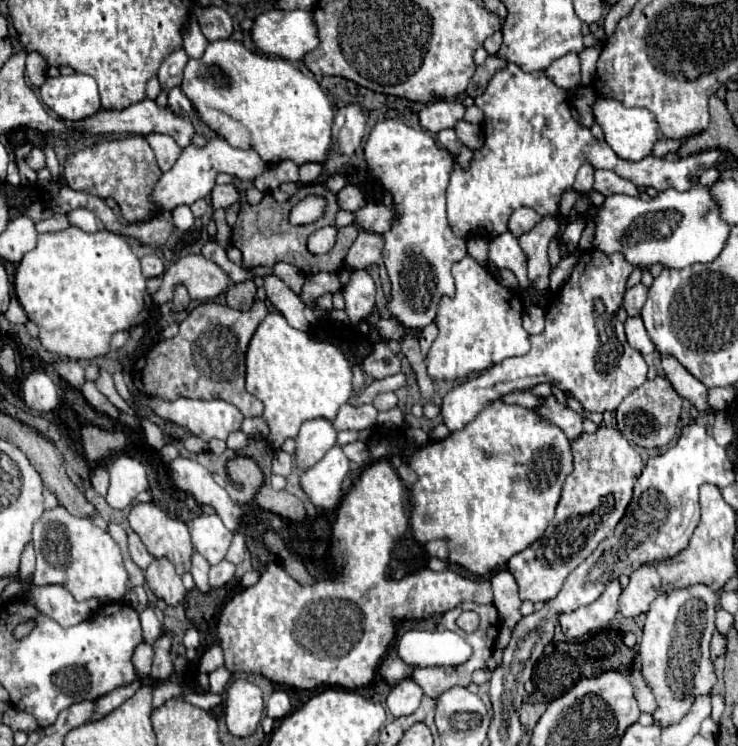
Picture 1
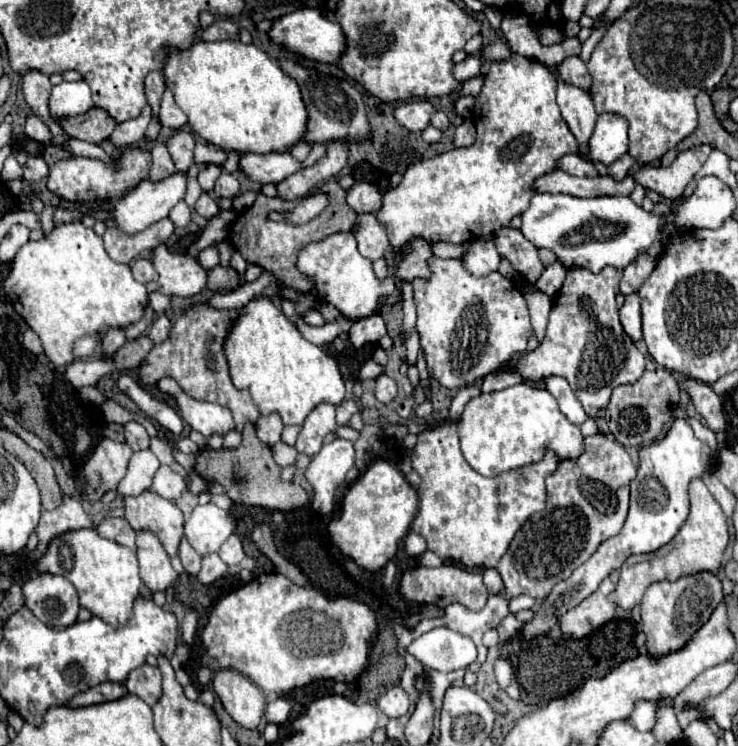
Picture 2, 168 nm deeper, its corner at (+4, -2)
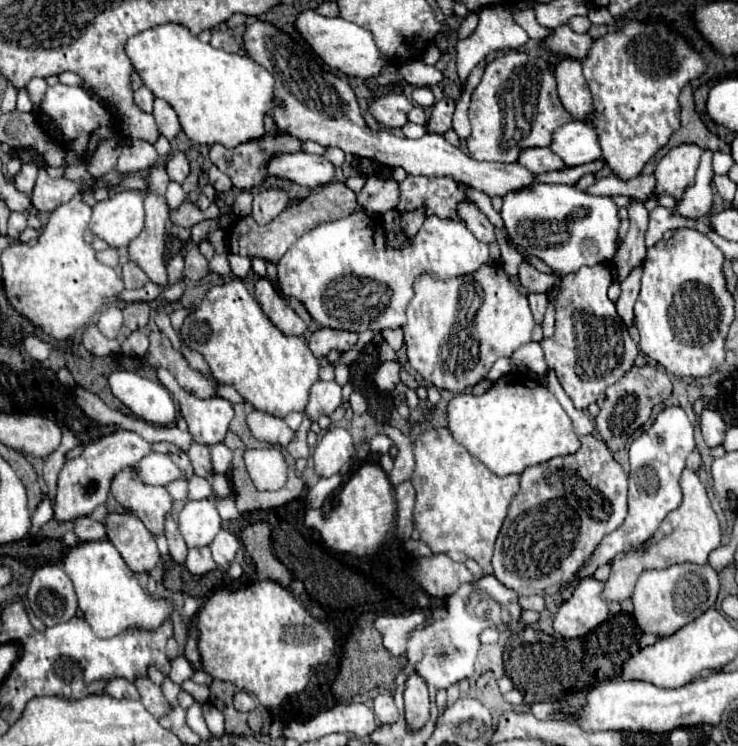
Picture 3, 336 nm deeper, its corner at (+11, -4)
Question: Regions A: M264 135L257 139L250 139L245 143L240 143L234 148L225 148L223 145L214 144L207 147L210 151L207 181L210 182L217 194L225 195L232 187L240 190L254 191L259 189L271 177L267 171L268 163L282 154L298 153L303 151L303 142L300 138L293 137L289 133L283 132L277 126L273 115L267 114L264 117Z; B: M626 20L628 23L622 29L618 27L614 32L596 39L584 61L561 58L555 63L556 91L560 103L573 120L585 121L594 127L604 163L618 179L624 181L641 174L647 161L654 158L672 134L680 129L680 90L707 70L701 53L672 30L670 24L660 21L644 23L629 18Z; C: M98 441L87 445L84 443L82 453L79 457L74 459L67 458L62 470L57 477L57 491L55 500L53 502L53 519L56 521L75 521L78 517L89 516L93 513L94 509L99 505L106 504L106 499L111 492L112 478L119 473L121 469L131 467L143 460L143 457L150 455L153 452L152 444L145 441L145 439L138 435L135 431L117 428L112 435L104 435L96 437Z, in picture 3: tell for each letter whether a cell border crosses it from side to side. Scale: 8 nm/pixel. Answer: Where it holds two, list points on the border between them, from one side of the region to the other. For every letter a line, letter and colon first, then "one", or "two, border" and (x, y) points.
A: two, border (210, 164), (212, 163), (222, 170), (233, 186)
B: two, border (581, 62), (582, 74), (592, 97), (593, 111), (590, 119), (591, 123)
C: one

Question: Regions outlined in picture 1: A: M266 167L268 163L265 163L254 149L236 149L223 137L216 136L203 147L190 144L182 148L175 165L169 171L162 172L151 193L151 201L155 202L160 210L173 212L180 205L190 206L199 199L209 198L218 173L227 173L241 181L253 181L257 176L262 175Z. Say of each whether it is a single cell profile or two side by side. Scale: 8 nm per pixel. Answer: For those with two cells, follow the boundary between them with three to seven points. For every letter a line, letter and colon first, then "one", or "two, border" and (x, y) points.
A: one

